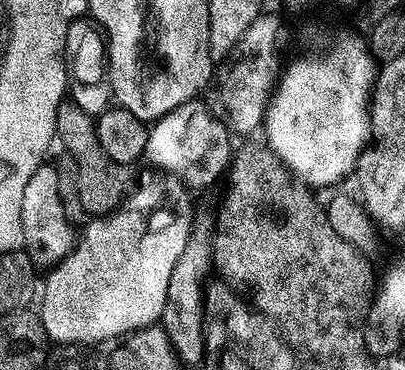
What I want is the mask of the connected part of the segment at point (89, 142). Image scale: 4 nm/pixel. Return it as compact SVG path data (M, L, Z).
M63 102L56 114L56 136L65 151L76 158L76 187L80 190L80 202L87 214L105 214L116 208L123 199L122 180L118 177L119 165L108 158L98 137L95 117L90 116L79 104Z

